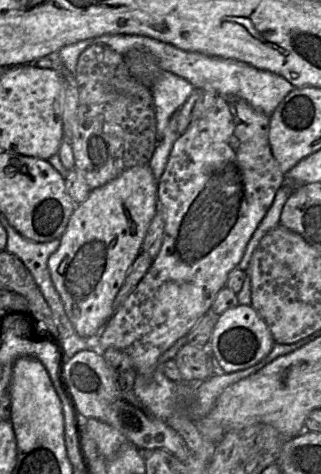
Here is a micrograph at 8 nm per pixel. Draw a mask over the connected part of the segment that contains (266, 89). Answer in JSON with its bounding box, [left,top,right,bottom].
[93,34,295,115]

